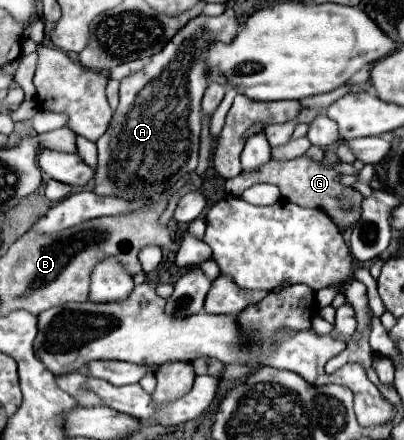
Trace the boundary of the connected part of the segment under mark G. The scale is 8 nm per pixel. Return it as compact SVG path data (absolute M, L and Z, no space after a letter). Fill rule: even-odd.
M332 150L326 152L326 156L324 156L322 162L316 162L316 160L308 158L306 154L304 154L304 156L298 156L298 158L294 158L294 160L288 160L288 162L272 160L272 162L268 162L268 164L264 164L264 166L262 166L258 172L254 172L254 174L240 174L240 176L236 176L236 178L226 180L224 188L226 188L228 194L240 196L242 190L244 190L244 188L250 188L252 184L258 184L258 182L274 184L274 186L280 188L284 200L294 202L294 204L298 204L298 206L306 206L306 208L320 208L320 210L324 210L324 212L334 220L334 224L346 224L346 230L348 230L348 228L354 226L354 222L358 222L360 216L362 216L360 212L362 212L362 200L364 200L364 196L362 196L358 190L350 188L350 186L342 186L342 182L340 182L342 172L336 170L334 164L340 164L340 158L338 158L338 154L332 152ZM338 196L348 196L348 198L354 200L352 212L342 212L342 210L340 210L340 206L338 206Z

